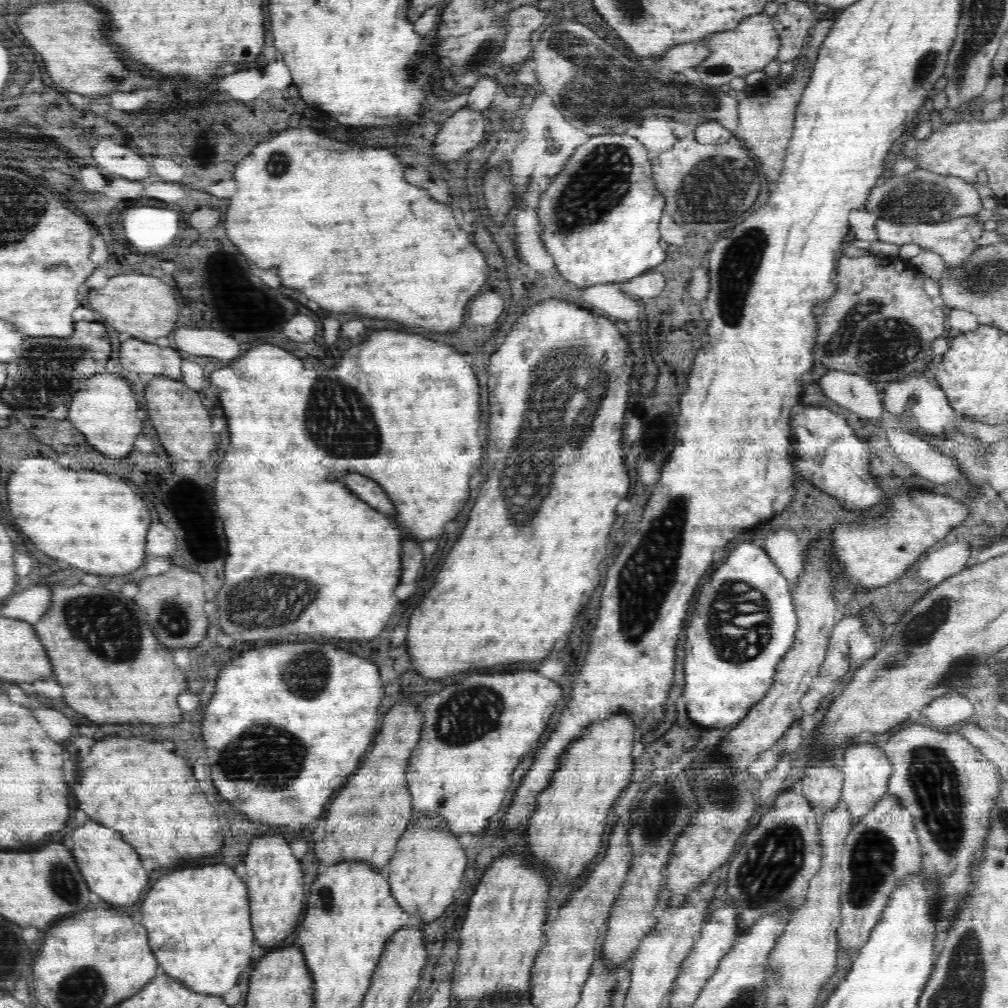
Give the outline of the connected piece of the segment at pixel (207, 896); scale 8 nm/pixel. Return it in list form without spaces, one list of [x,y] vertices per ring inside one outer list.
[[[204,864],[162,876],[142,904],[142,922],[150,934],[150,950],[158,954],[160,968],[172,978],[186,982],[186,988],[194,986],[194,990],[224,996],[232,990],[238,976],[250,966],[254,934],[250,924],[246,884],[242,884],[240,878],[224,864]]]

